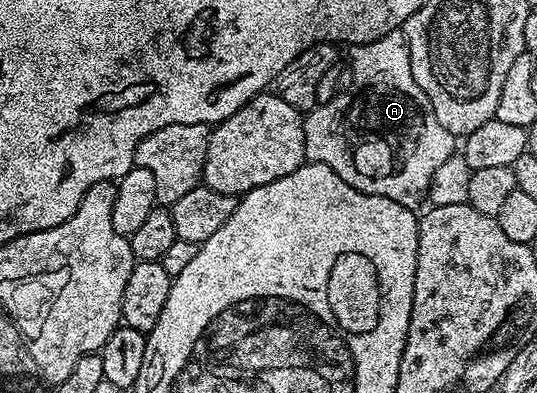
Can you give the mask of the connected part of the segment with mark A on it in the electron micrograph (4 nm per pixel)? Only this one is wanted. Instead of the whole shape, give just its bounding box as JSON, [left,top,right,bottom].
[304,30,457,208]

